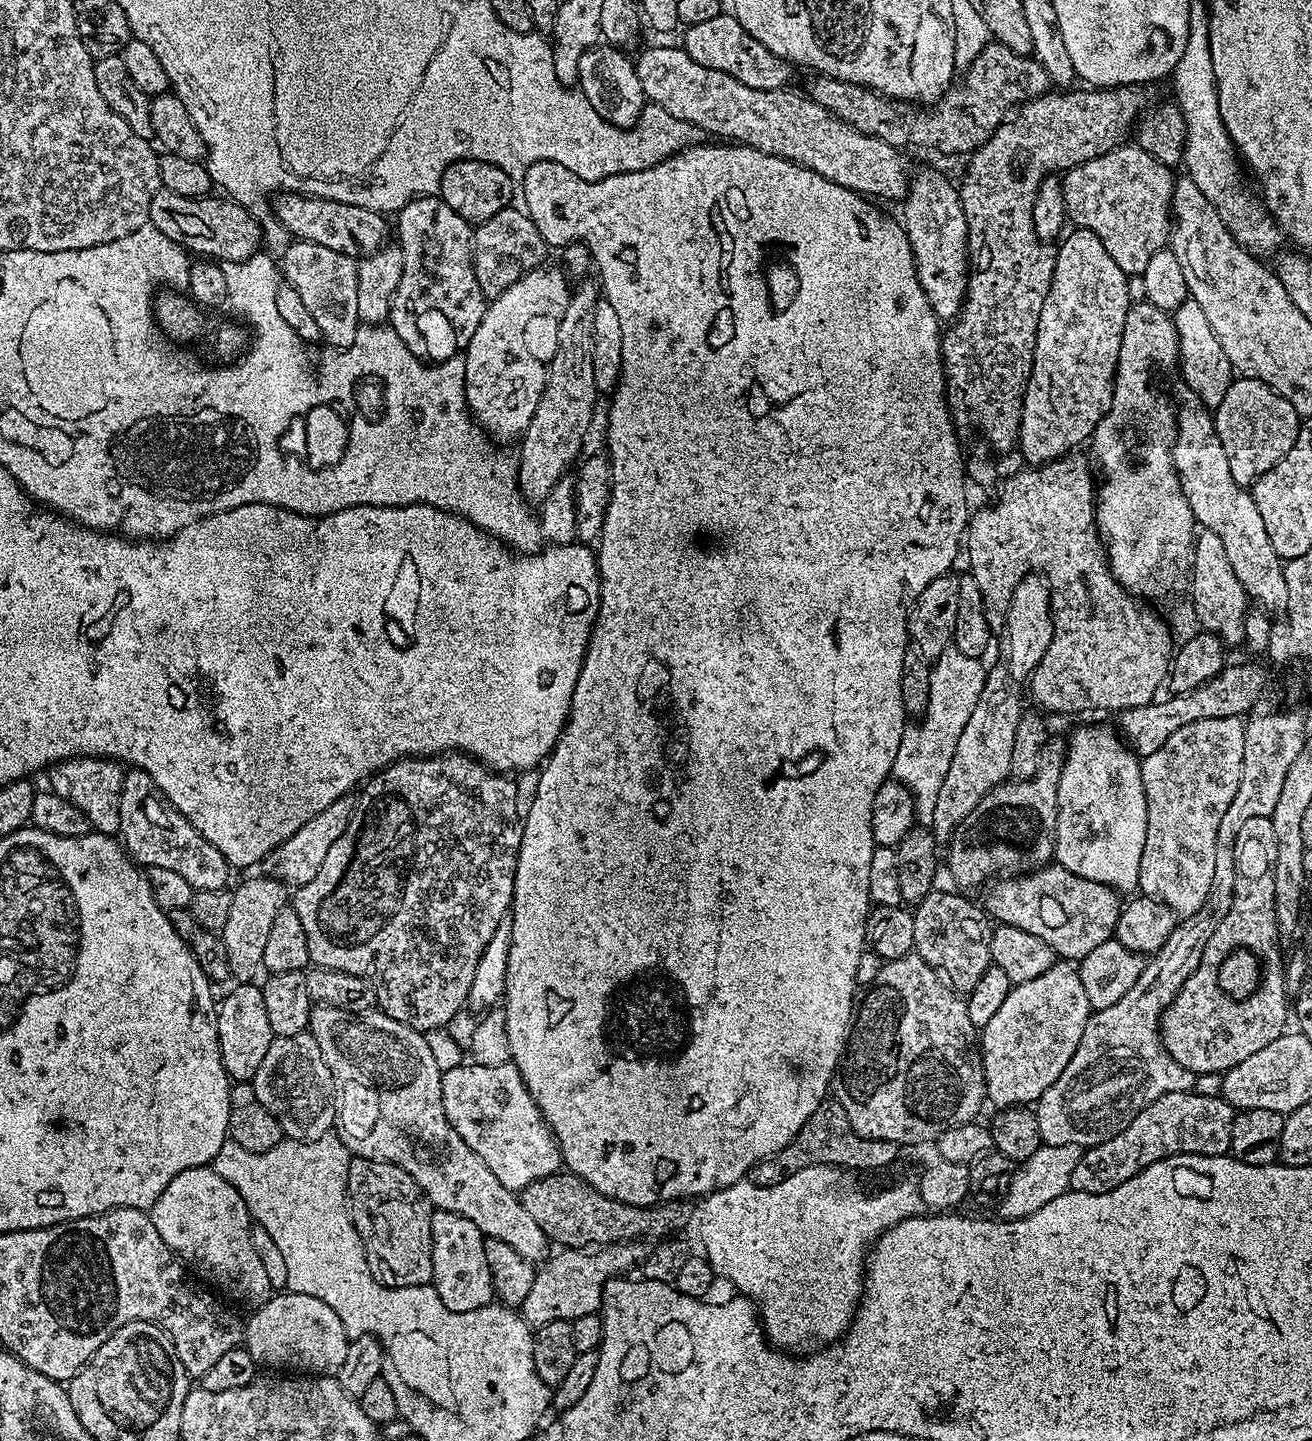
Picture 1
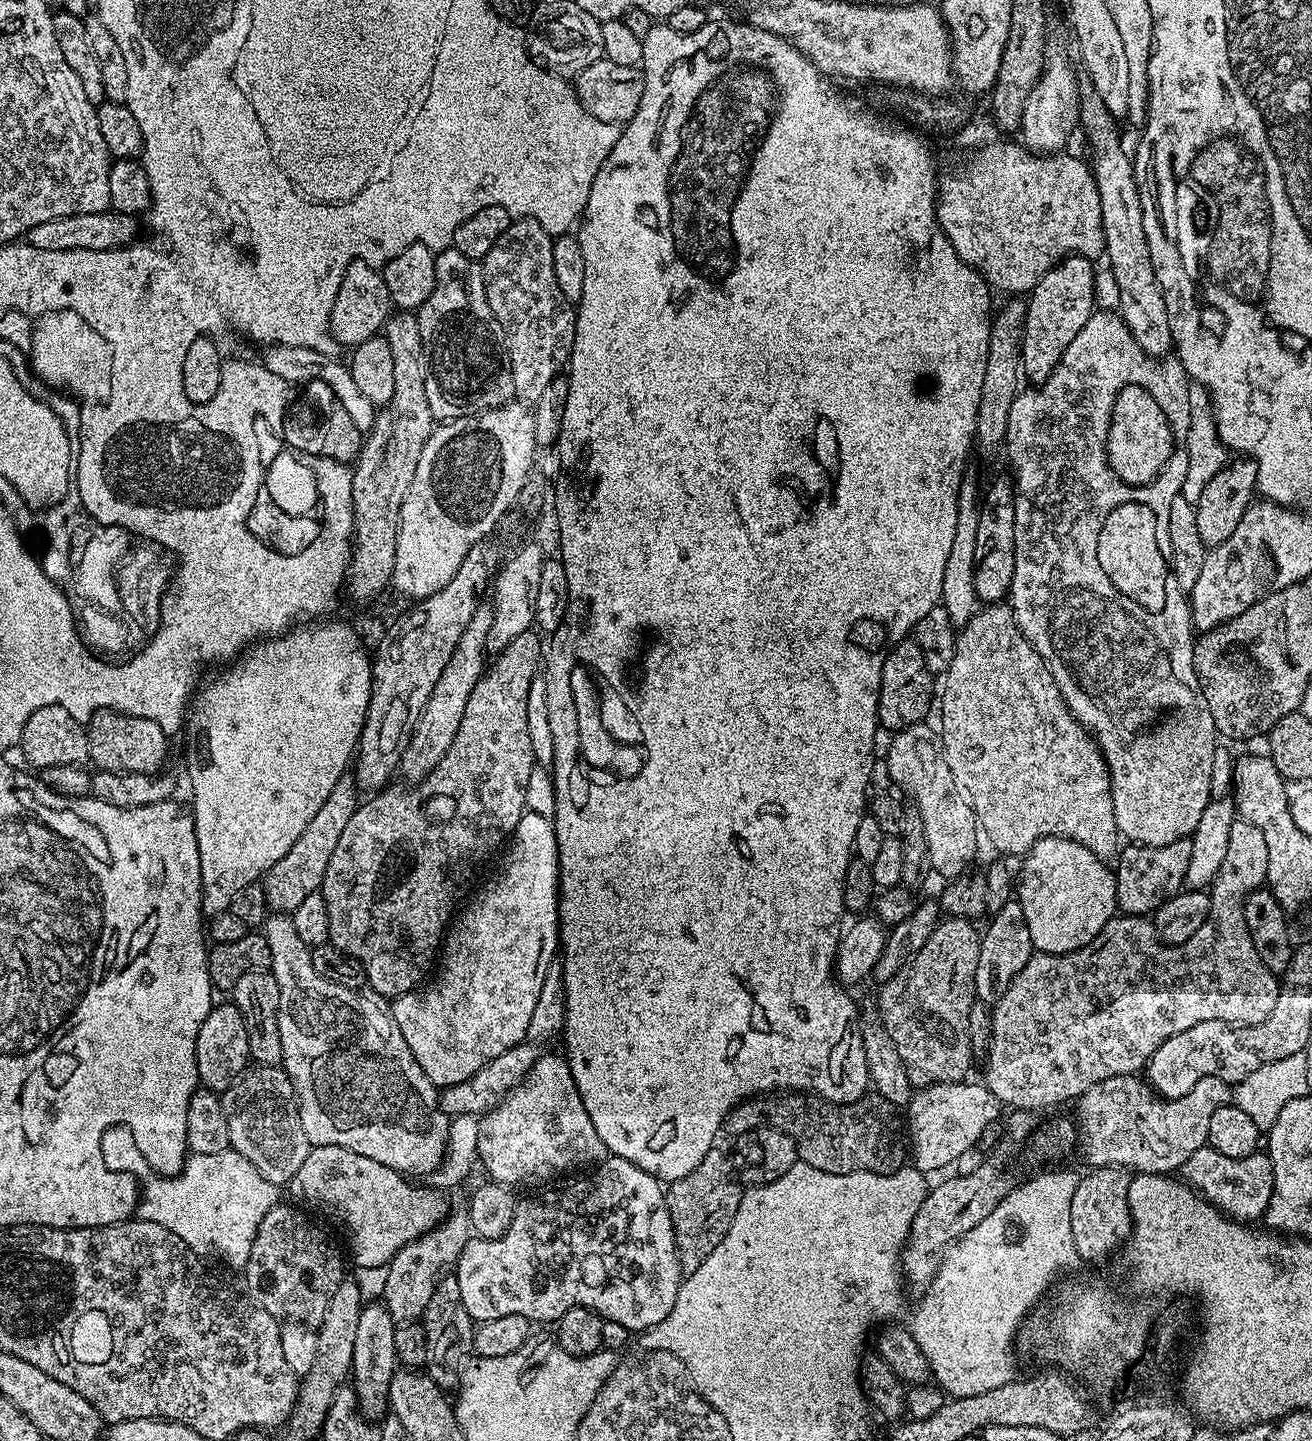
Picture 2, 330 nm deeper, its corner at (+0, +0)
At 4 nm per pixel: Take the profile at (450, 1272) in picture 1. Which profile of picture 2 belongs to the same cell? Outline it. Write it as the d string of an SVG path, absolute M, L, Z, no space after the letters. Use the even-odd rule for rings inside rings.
M609 1155L604 1163L595 1165L591 1172L592 1176L586 1177L585 1180L574 1181L569 1188L556 1188L545 1196L528 1196L525 1200L523 1197L516 1205L514 1222L510 1222L510 1228L506 1230L506 1234L502 1234L502 1238L493 1240L469 1238L462 1254L456 1259L454 1279L458 1291L462 1293L462 1302L468 1313L472 1315L473 1321L503 1318L506 1314L522 1314L522 1318L526 1318L529 1322L537 1322L536 1320L555 1322L562 1318L562 1314L566 1314L566 1310L589 1308L604 1320L618 1322L618 1326L626 1326L629 1334L636 1334L636 1332L643 1334L649 1328L658 1326L658 1322L662 1322L662 1318L666 1318L666 1314L674 1310L674 1298L678 1298L682 1273L674 1242L674 1228L670 1222L670 1210L666 1206L665 1189L661 1181L646 1170L634 1166L634 1162L626 1162L626 1158L618 1158L614 1155Z

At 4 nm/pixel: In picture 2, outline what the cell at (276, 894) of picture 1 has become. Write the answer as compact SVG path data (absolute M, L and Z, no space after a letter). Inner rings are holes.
M351 775L338 778L338 782L334 782L334 790L330 790L326 802L322 802L322 810L318 810L318 814L310 818L310 826L302 830L302 838L298 838L298 842L294 842L294 846L290 846L290 850L282 854L282 858L278 858L262 878L266 902L273 913L290 914L301 904L302 898L320 890L322 878L326 878L326 866L330 866L330 854L334 854L338 847L338 838L342 838L342 830L346 830L346 822L350 822L356 813L356 795L358 789Z

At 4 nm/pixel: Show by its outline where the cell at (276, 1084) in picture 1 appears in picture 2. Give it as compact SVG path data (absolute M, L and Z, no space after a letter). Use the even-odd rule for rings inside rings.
M256 1064L245 1068L220 1096L220 1105L226 1114L226 1130L230 1130L231 1151L242 1154L270 1183L287 1185L305 1161L310 1145L302 1130L296 1091L283 1067Z

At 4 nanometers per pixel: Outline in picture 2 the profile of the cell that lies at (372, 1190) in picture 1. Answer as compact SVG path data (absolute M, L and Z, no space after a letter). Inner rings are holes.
M444 1278L437 1283L434 1294L430 1294L430 1302L426 1302L422 1323L426 1334L428 1377L440 1388L455 1389L459 1385L464 1365L469 1363L473 1355L472 1343L476 1333L476 1324L462 1302L462 1293L458 1291L455 1279Z

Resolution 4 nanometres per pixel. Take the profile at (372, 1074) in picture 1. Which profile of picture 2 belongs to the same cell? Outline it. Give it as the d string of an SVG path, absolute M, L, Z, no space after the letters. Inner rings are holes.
M269 915L268 919L264 921L262 934L270 946L270 954L272 955L270 971L272 977L276 979L280 987L278 1030L282 1034L282 1067L296 1091L296 1102L300 1105L302 1130L306 1130L309 1145L344 1147L346 1150L353 1151L354 1154L365 1155L366 1158L372 1158L376 1162L383 1164L383 1166L392 1167L398 1173L411 1174L410 1172L413 1172L416 1176L427 1177L444 1160L444 1155L448 1149L450 1117L440 1107L438 1086L434 1082L430 1082L430 1078L426 1078L426 1070L422 1070L422 1066L418 1066L414 1054L410 1054L410 1050L406 1046L406 1038L402 1038L402 1030L398 1030L398 1026L392 1021L391 1011L385 1005L383 1008L380 1005L383 1003L375 995L367 994L368 996L363 996L365 994L363 991L355 988L343 988L334 982L326 982L326 978L322 978L318 974L318 970L314 970L312 949L309 948L306 942L302 942L302 938L298 938L298 930L294 930L291 915Z

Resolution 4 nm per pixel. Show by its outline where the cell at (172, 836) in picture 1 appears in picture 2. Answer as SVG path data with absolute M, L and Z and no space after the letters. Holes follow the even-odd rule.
M97 712L87 721L88 758L97 769L106 772L147 772L161 771L164 759L168 756L169 733L150 722L150 718L138 718L121 712Z

